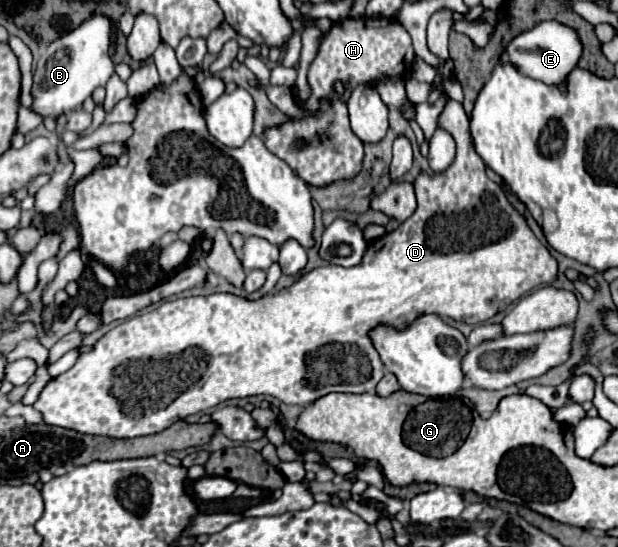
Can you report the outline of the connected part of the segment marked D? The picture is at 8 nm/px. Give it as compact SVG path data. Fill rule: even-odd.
M450 100L448 106L444 108L442 116L440 116L440 124L438 126L444 128L444 130L450 130L450 134L454 136L454 140L456 140L456 160L444 172L438 172L438 174L432 174L432 176L428 176L426 172L418 174L418 178L414 182L414 190L416 190L416 198L418 198L416 212L408 220L404 220L398 226L398 230L394 230L390 234L384 234L382 238L372 240L370 246L368 246L368 252L366 252L366 258L364 258L362 266L354 266L354 268L322 266L322 268L316 268L312 272L302 274L288 290L282 290L282 292L278 292L274 296L262 296L256 302L248 302L248 300L238 298L238 296L232 296L232 294L185 296L184 293L187 291L185 290L178 296L172 296L166 298L166 300L160 300L156 304L150 304L150 306L142 308L135 316L118 322L116 328L112 328L110 332L106 332L96 342L96 346L90 352L80 354L78 356L78 362L66 374L60 374L58 378L52 378L46 384L46 388L42 390L38 402L34 404L34 408L42 414L44 422L50 424L50 426L68 428L68 430L76 430L76 432L82 432L82 434L110 436L110 438L138 438L138 436L148 436L148 434L162 432L168 426L172 426L176 420L182 420L186 416L198 414L202 410L210 410L210 408L214 408L214 406L218 406L218 404L222 404L226 400L232 400L232 398L246 398L246 396L256 396L256 394L270 394L270 396L274 396L274 398L278 398L278 400L282 400L286 404L298 404L298 406L304 406L306 408L306 406L314 404L318 398L322 398L322 396L326 396L330 392L372 394L374 388L376 388L376 384L384 378L384 364L382 364L378 352L374 350L374 346L372 346L372 342L368 338L368 330L374 328L376 324L384 322L384 324L392 324L396 328L404 328L408 322L412 322L416 316L420 316L424 312L432 312L432 314L438 314L438 316L448 316L448 318L454 318L454 320L466 322L466 324L480 324L480 322L490 320L494 314L506 310L512 302L516 302L520 296L528 294L530 290L534 290L538 286L548 286L548 284L556 282L556 278L558 278L558 262L552 258L552 254L548 252L548 248L534 236L534 232L530 230L530 226L522 218L522 214L508 202L508 198L502 192L502 188L486 176L484 162L482 162L482 158L478 156L478 152L474 148L474 140L470 136L470 122L468 122L468 116L466 116L462 104ZM336 344L346 346L346 354L342 354L342 352L334 354L334 346ZM310 352L314 352L312 372L314 372L314 380L316 380L314 384L316 384L316 388L310 386L310 382L306 380L306 364L304 364L304 358Z

